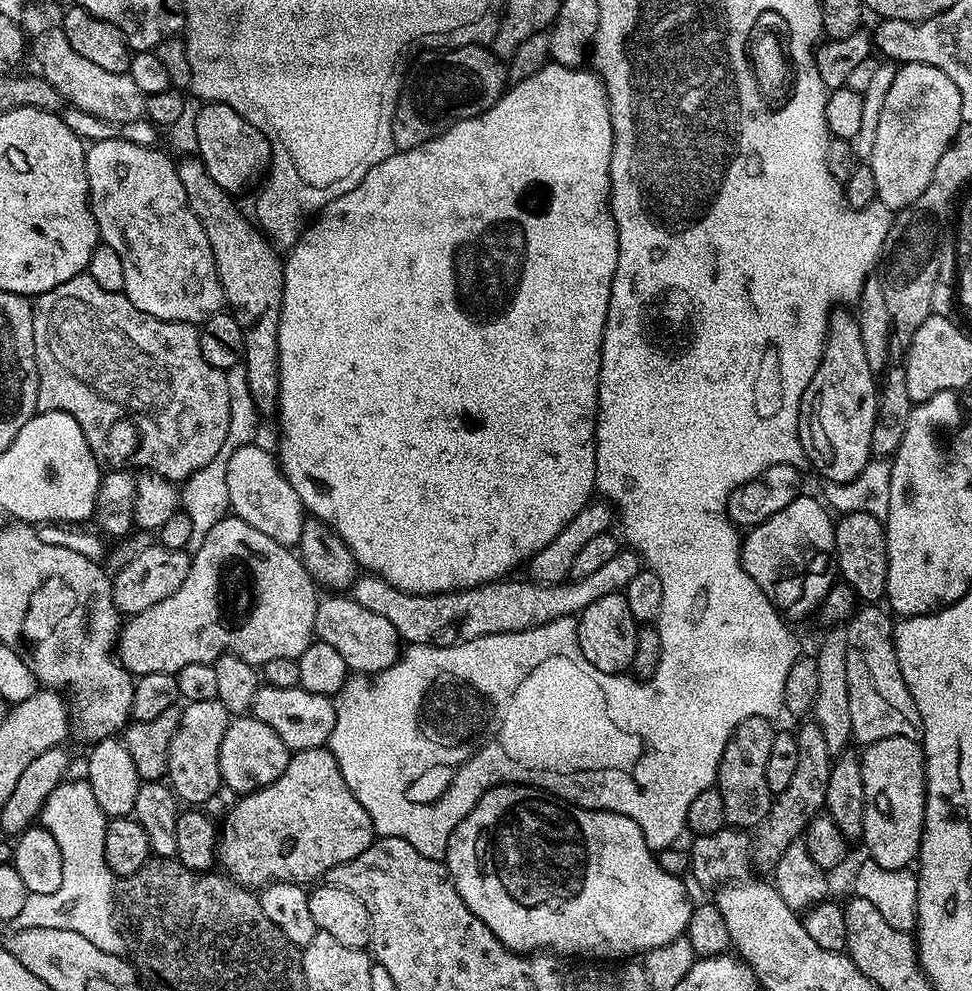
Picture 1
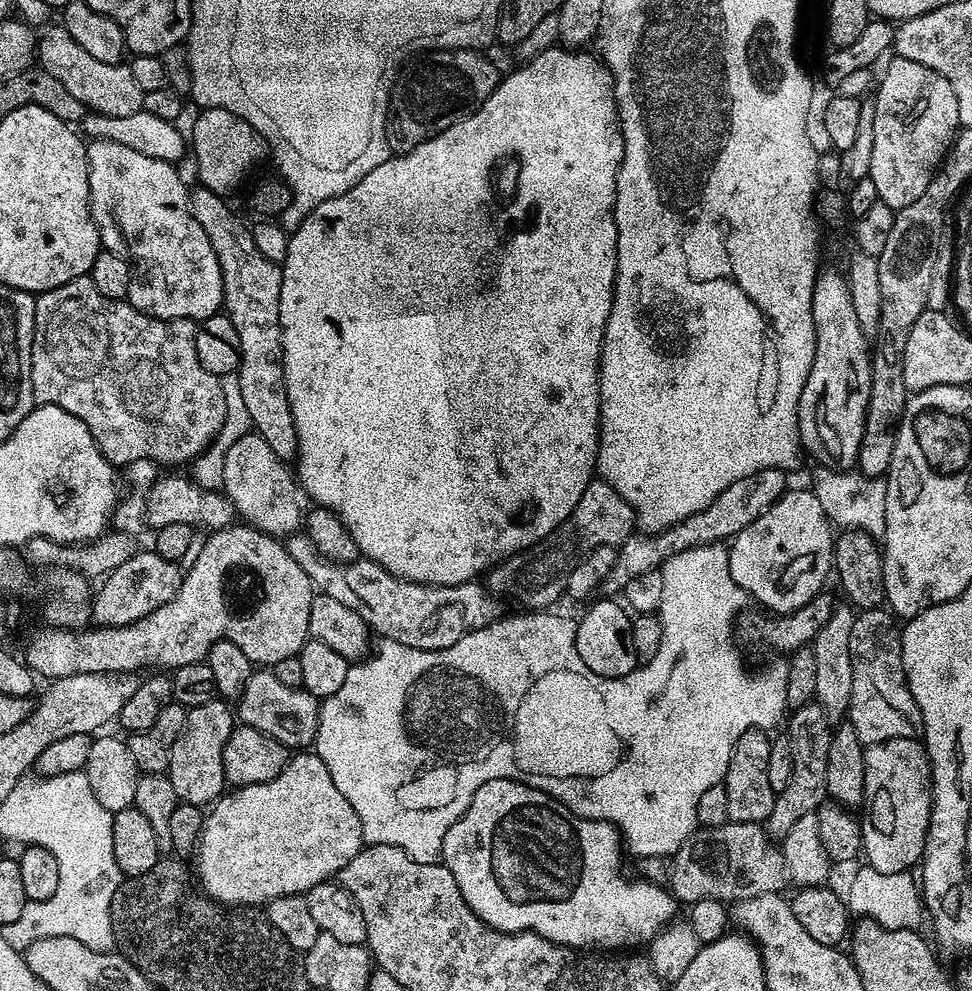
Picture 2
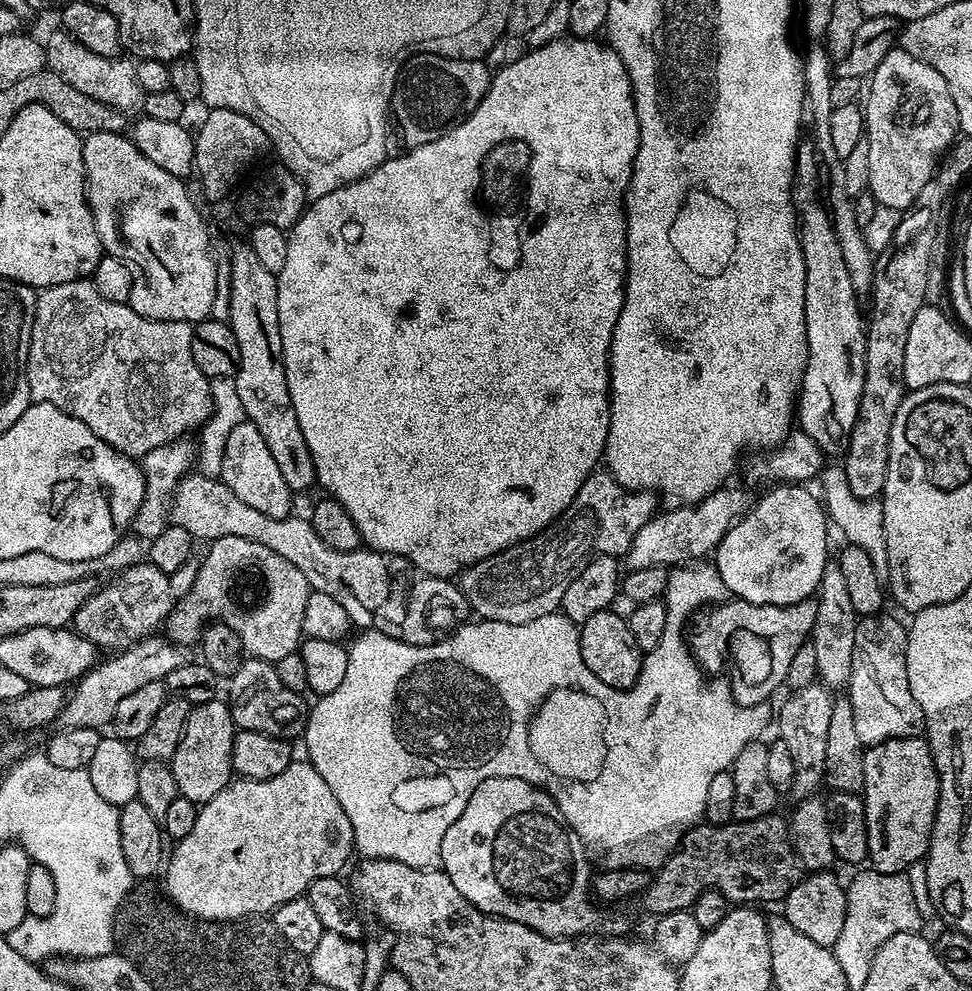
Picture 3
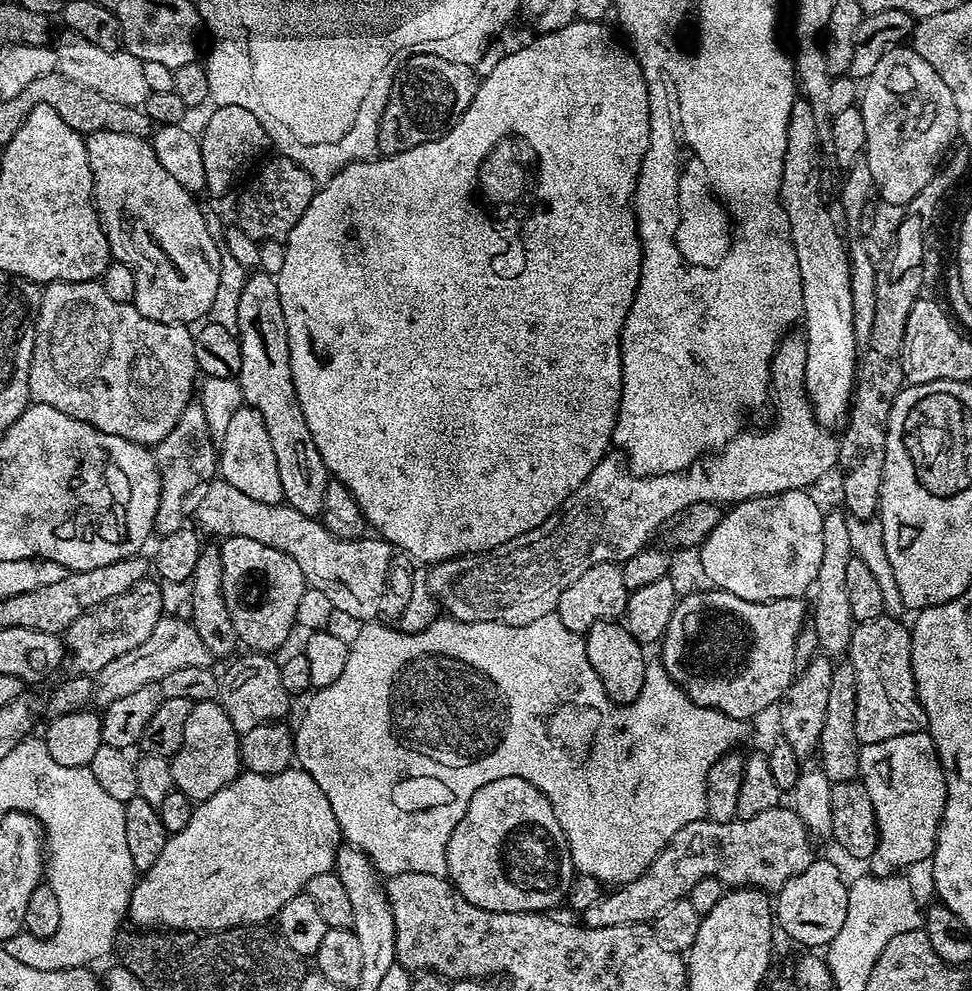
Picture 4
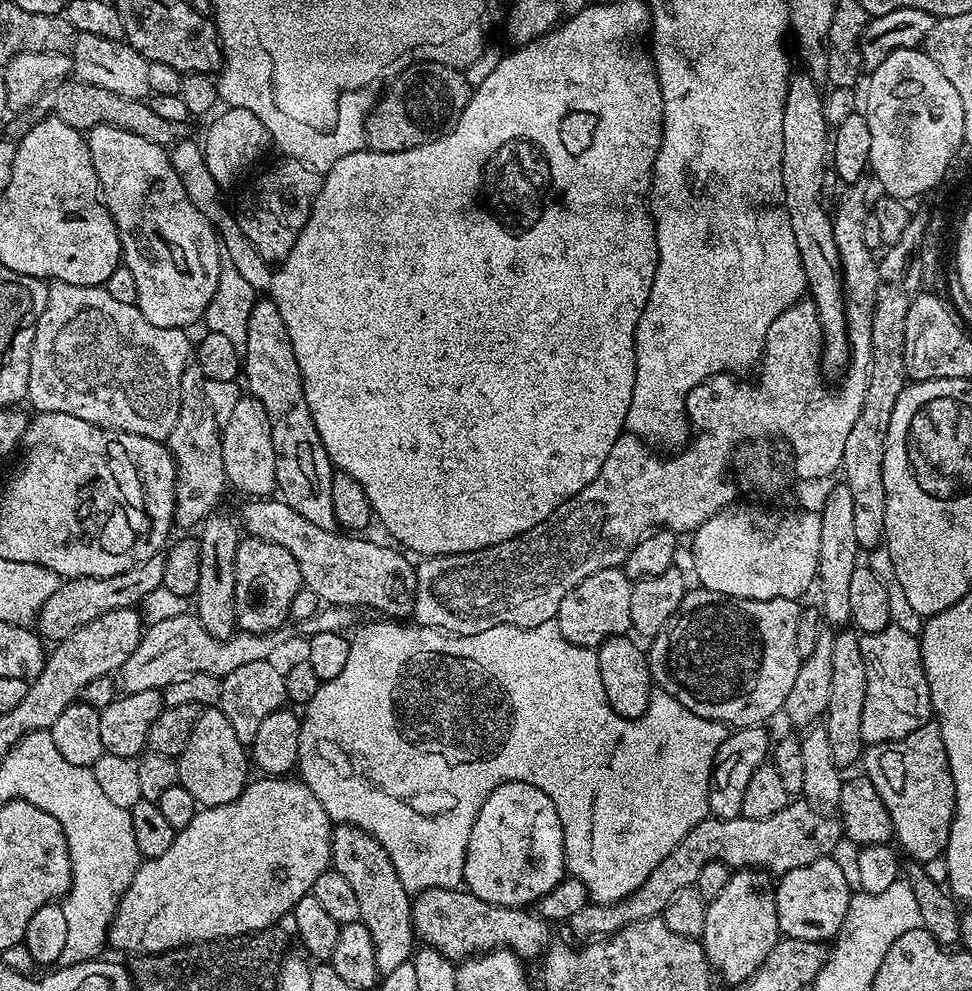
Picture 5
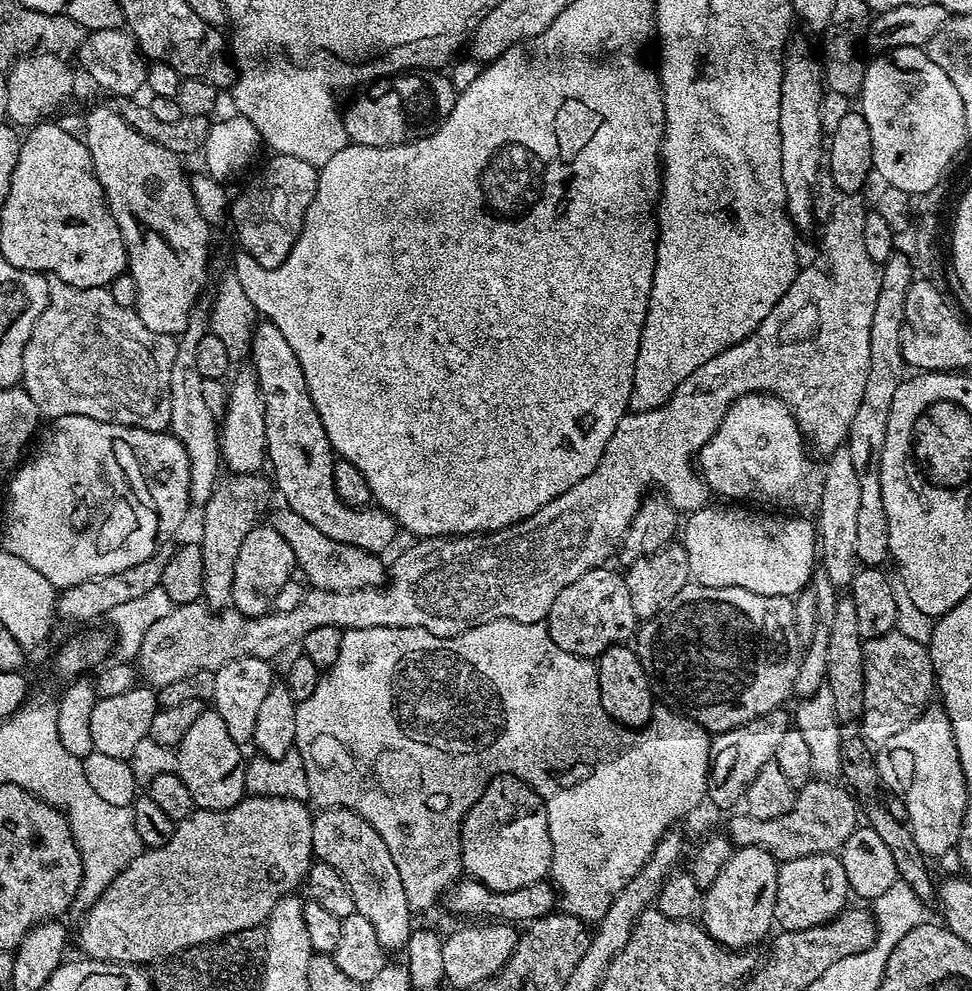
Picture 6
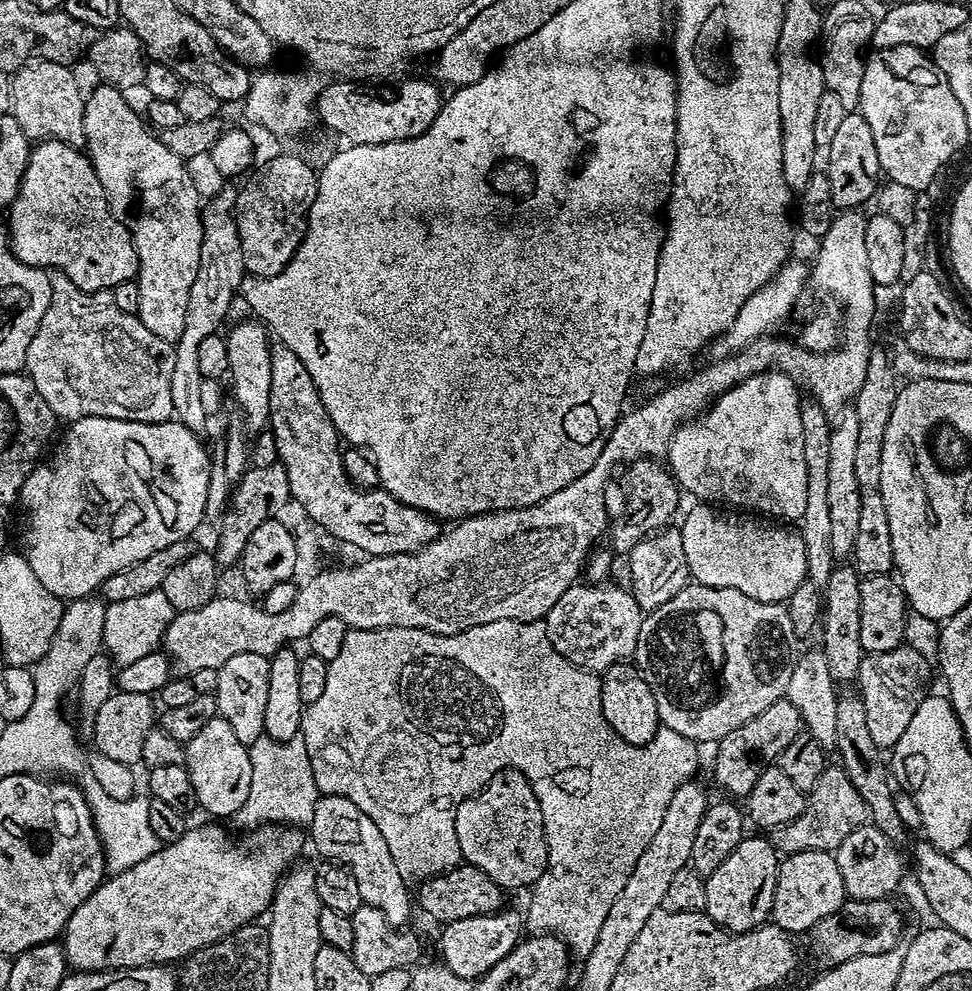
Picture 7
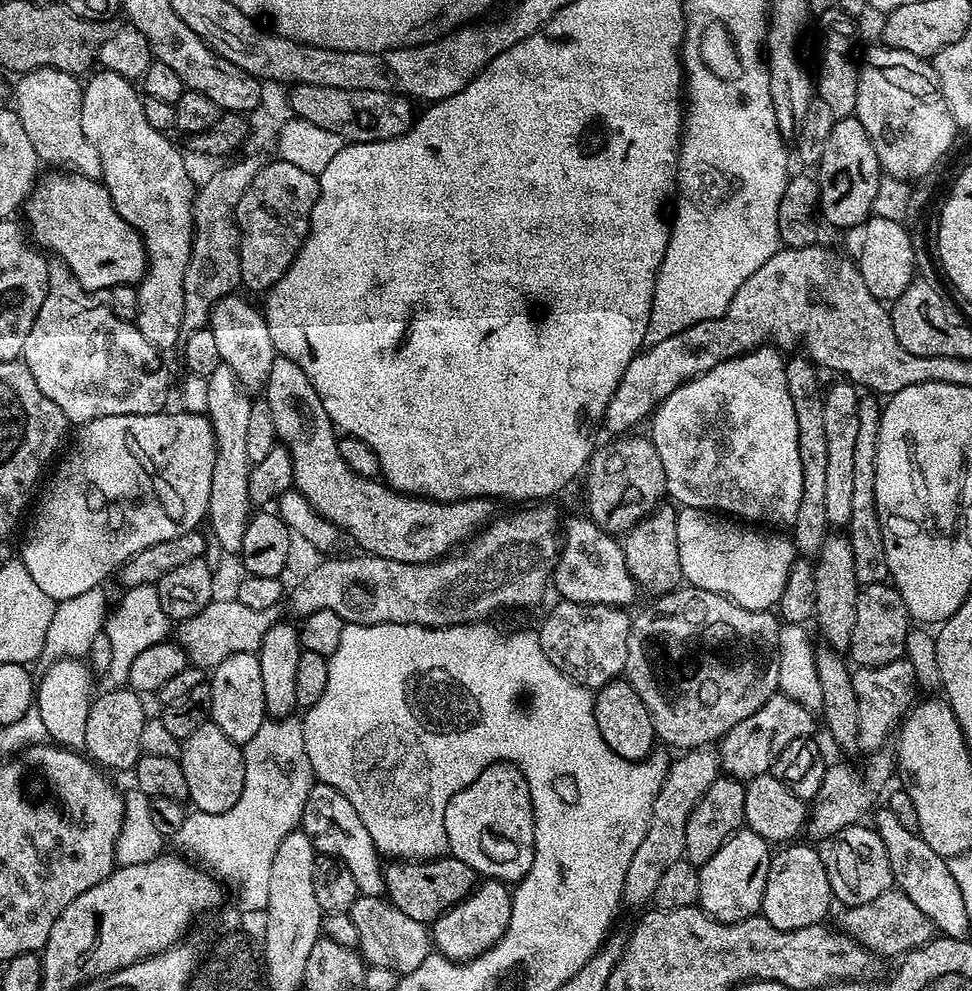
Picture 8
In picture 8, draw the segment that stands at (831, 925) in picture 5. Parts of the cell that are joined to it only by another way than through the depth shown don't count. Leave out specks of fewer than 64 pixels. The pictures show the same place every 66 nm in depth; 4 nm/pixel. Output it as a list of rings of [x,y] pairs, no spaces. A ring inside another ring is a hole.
[[[792,842],[781,847],[770,862],[760,907],[762,915],[778,926],[778,930],[798,930],[819,924],[825,919],[823,916],[827,914],[828,907],[834,904],[829,865],[824,865],[823,858],[811,848],[811,843],[800,843]]]

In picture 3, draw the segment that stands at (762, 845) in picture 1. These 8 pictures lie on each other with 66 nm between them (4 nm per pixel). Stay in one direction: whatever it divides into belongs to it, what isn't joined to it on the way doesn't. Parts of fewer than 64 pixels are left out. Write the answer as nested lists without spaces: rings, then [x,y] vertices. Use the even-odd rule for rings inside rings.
[[[817,682],[815,684],[811,684],[810,686],[806,686],[802,690],[798,690],[797,692],[792,692],[789,695],[789,700],[785,702],[784,705],[780,708],[780,732],[778,732],[779,739],[782,739],[786,742],[786,747],[790,750],[790,754],[794,758],[794,782],[792,783],[790,792],[791,795],[796,795],[796,798],[808,798],[813,795],[812,792],[816,787],[821,787],[824,784],[824,767],[826,766],[826,737],[828,733],[828,728],[830,726],[830,710],[832,709],[832,702],[834,699],[833,693],[829,691],[829,689],[825,688],[823,684]]]

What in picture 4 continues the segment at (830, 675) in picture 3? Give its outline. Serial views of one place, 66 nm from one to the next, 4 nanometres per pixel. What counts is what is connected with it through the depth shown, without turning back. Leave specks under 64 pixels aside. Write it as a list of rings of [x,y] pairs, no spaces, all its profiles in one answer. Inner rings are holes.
[[[828,510],[824,513],[822,562],[818,565],[818,574],[814,585],[816,601],[810,604],[810,626],[816,632],[820,643],[819,651],[832,658],[840,658],[847,653],[854,627],[854,621],[850,614],[850,597],[846,590],[846,565],[854,558],[850,544],[850,530],[848,529],[850,520],[843,511],[840,512]]]

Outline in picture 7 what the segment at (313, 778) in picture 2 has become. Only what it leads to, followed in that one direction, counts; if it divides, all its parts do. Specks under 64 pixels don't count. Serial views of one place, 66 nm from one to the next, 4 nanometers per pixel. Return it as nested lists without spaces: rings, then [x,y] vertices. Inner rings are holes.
[[[283,823],[262,824],[235,844],[224,837],[220,828],[189,827],[179,838],[150,854],[150,858],[125,872],[109,875],[76,907],[62,933],[67,963],[77,972],[168,966],[171,960],[183,961],[191,952],[251,925],[255,916],[265,915],[281,877],[293,867],[292,859],[299,854],[300,847],[305,847],[305,833],[296,831],[300,830]]]

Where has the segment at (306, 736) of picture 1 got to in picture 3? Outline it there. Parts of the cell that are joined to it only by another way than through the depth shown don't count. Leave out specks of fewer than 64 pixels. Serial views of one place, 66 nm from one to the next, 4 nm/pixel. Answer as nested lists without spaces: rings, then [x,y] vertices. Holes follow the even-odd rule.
[[[255,658],[245,659],[244,663],[240,665],[239,670],[227,681],[226,692],[227,688],[228,696],[226,695],[226,703],[237,729],[246,732],[261,732],[267,736],[277,736],[279,740],[287,741],[291,741],[293,739],[292,736],[299,737],[303,733],[306,723],[305,697],[301,693],[282,686],[282,681],[279,680],[276,673],[275,663]]]

